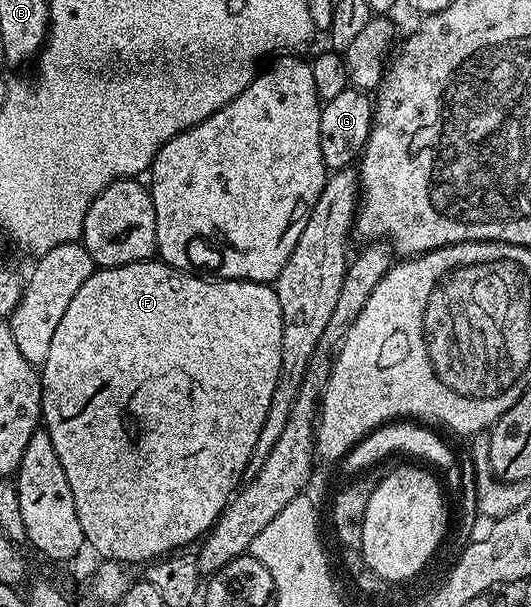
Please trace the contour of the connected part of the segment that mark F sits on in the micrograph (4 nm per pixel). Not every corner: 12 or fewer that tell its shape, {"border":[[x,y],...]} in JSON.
{"border":[[98,268],[41,374],[98,558],[200,542],[283,351],[272,284]]}

